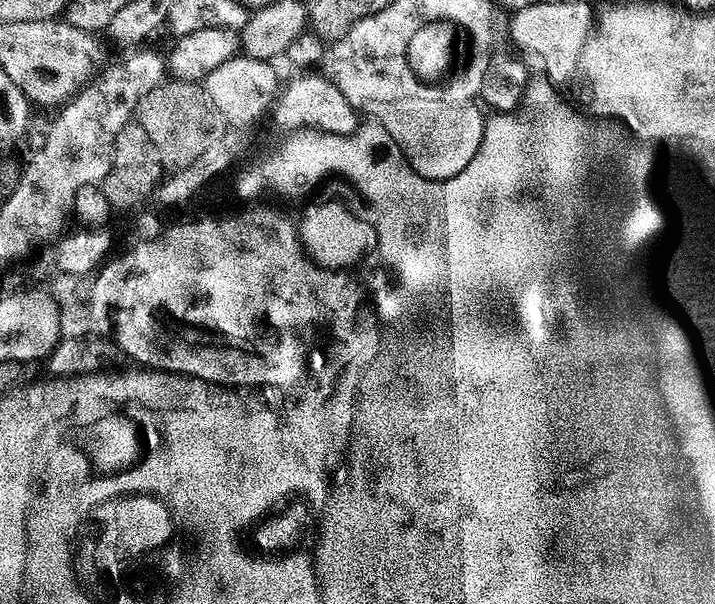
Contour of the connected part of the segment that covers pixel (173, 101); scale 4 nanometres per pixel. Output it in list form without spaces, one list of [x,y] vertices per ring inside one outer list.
[[[169,79],[154,86],[140,99],[136,107],[135,123],[150,134],[150,142],[160,155],[161,165],[165,169],[175,170],[203,152],[211,139],[215,139],[225,130],[222,114],[218,114],[218,106],[210,102],[210,94],[206,94],[203,83],[190,80]]]

